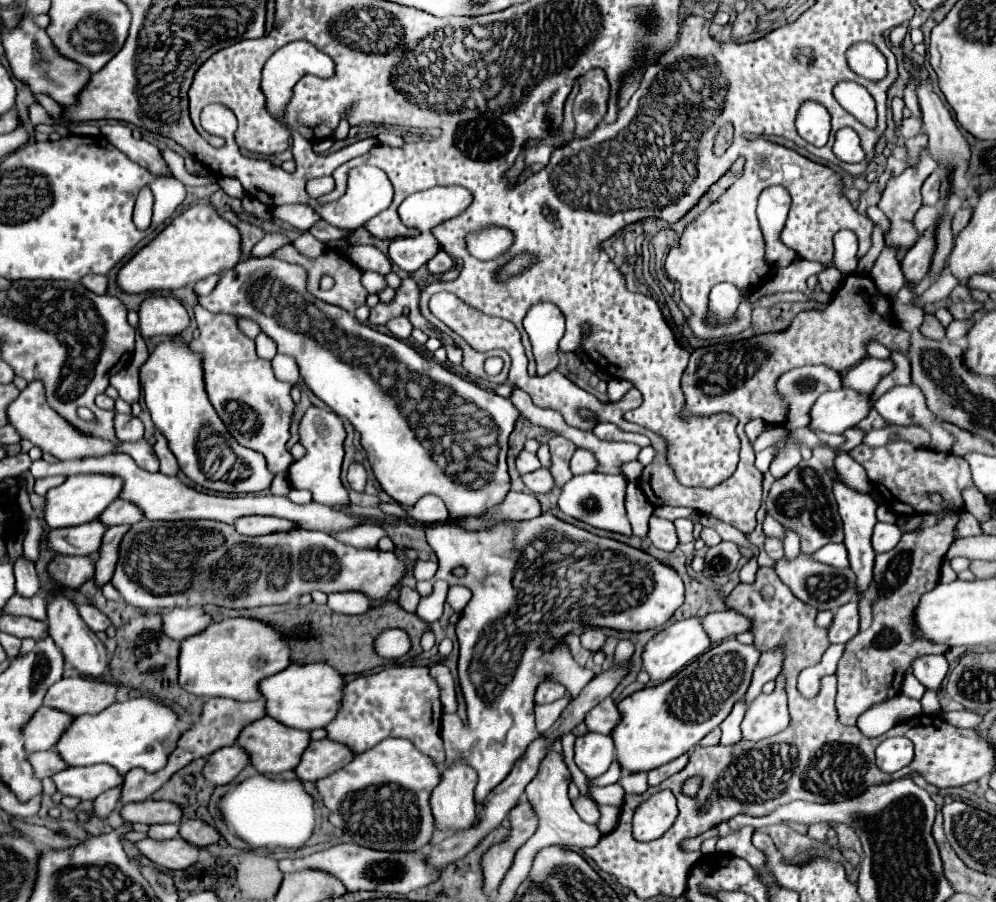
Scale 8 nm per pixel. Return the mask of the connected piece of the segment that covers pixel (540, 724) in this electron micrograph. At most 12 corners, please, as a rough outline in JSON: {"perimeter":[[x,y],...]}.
{"perimeter":[[568,698],[534,706],[536,730],[540,734],[558,720]]}

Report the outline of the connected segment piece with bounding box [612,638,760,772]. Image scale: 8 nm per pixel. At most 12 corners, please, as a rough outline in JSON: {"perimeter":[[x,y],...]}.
{"perimeter":[[728,638],[624,698],[622,770],[696,746],[746,694],[760,652]]}

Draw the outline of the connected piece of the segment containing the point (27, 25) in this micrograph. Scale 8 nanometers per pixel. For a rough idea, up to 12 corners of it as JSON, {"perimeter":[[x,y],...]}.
{"perimeter":[[28,16],[2,26],[12,74],[74,104],[90,74]]}

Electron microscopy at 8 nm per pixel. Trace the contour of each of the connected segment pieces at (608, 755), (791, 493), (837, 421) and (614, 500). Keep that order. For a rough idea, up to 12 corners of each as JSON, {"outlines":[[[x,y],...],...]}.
{"outlines":[[[610,736],[576,738],[574,762],[588,780],[610,768],[616,752]],[[820,448],[778,478],[766,514],[814,554],[842,542],[842,520]],[[846,388],[814,402],[808,428],[842,434],[866,418],[868,396]],[[580,474],[558,506],[590,526],[632,534],[622,474]]]}

